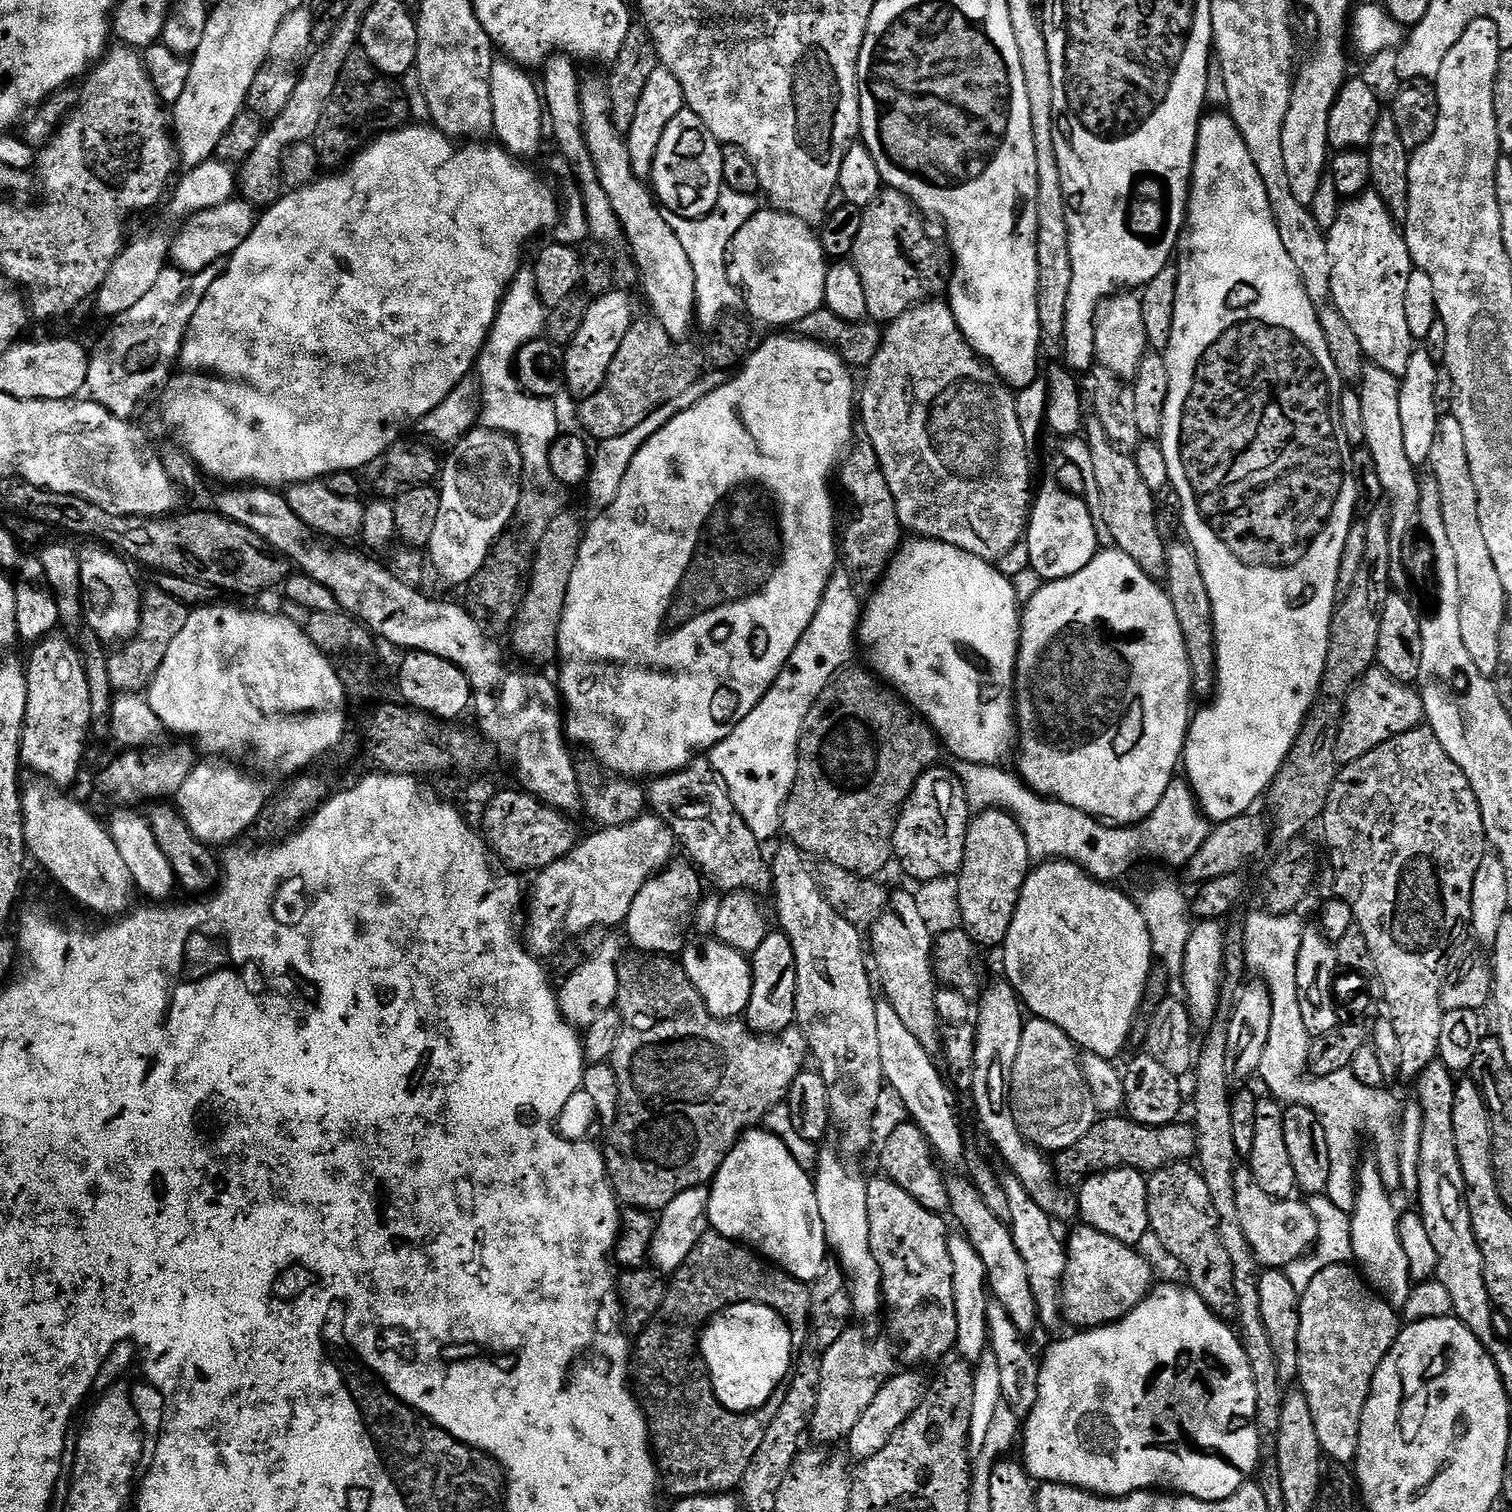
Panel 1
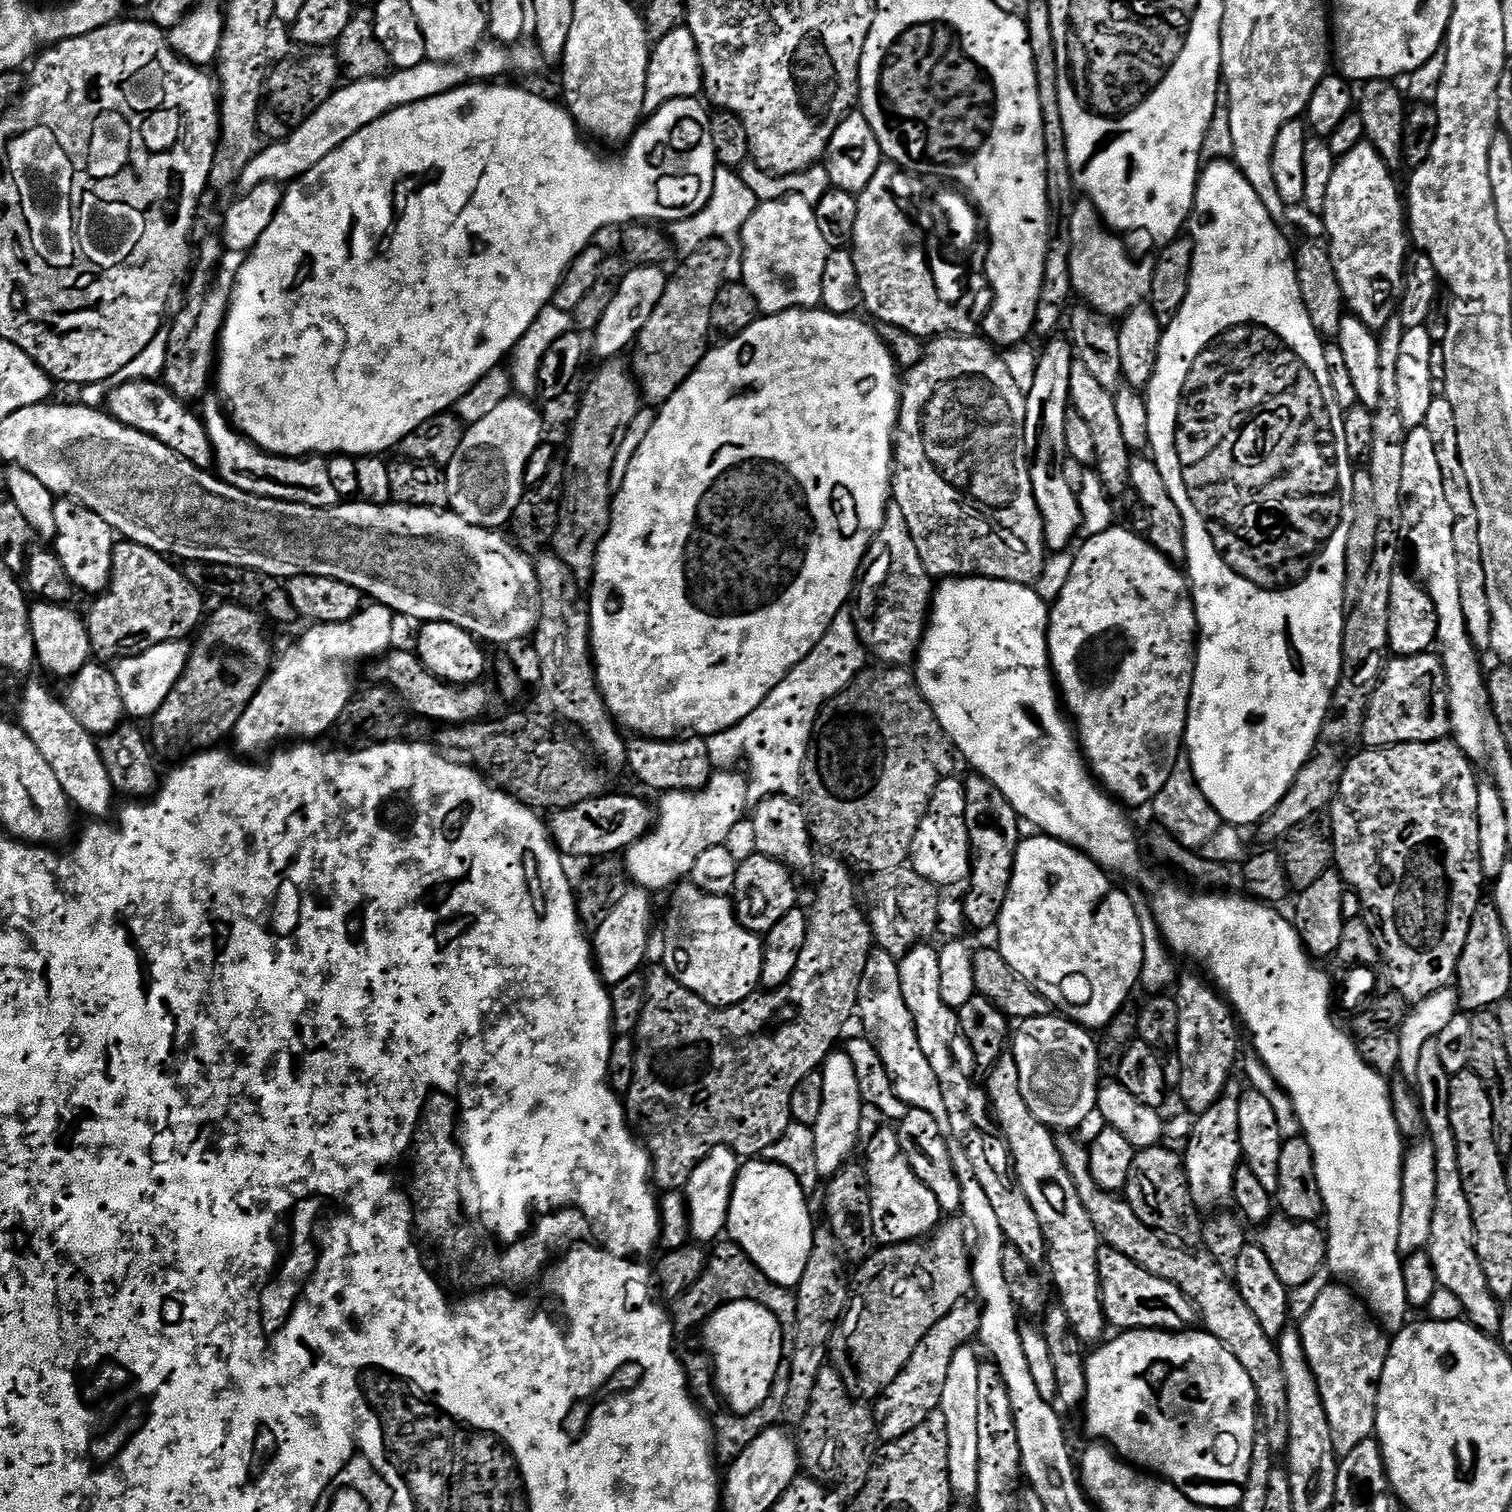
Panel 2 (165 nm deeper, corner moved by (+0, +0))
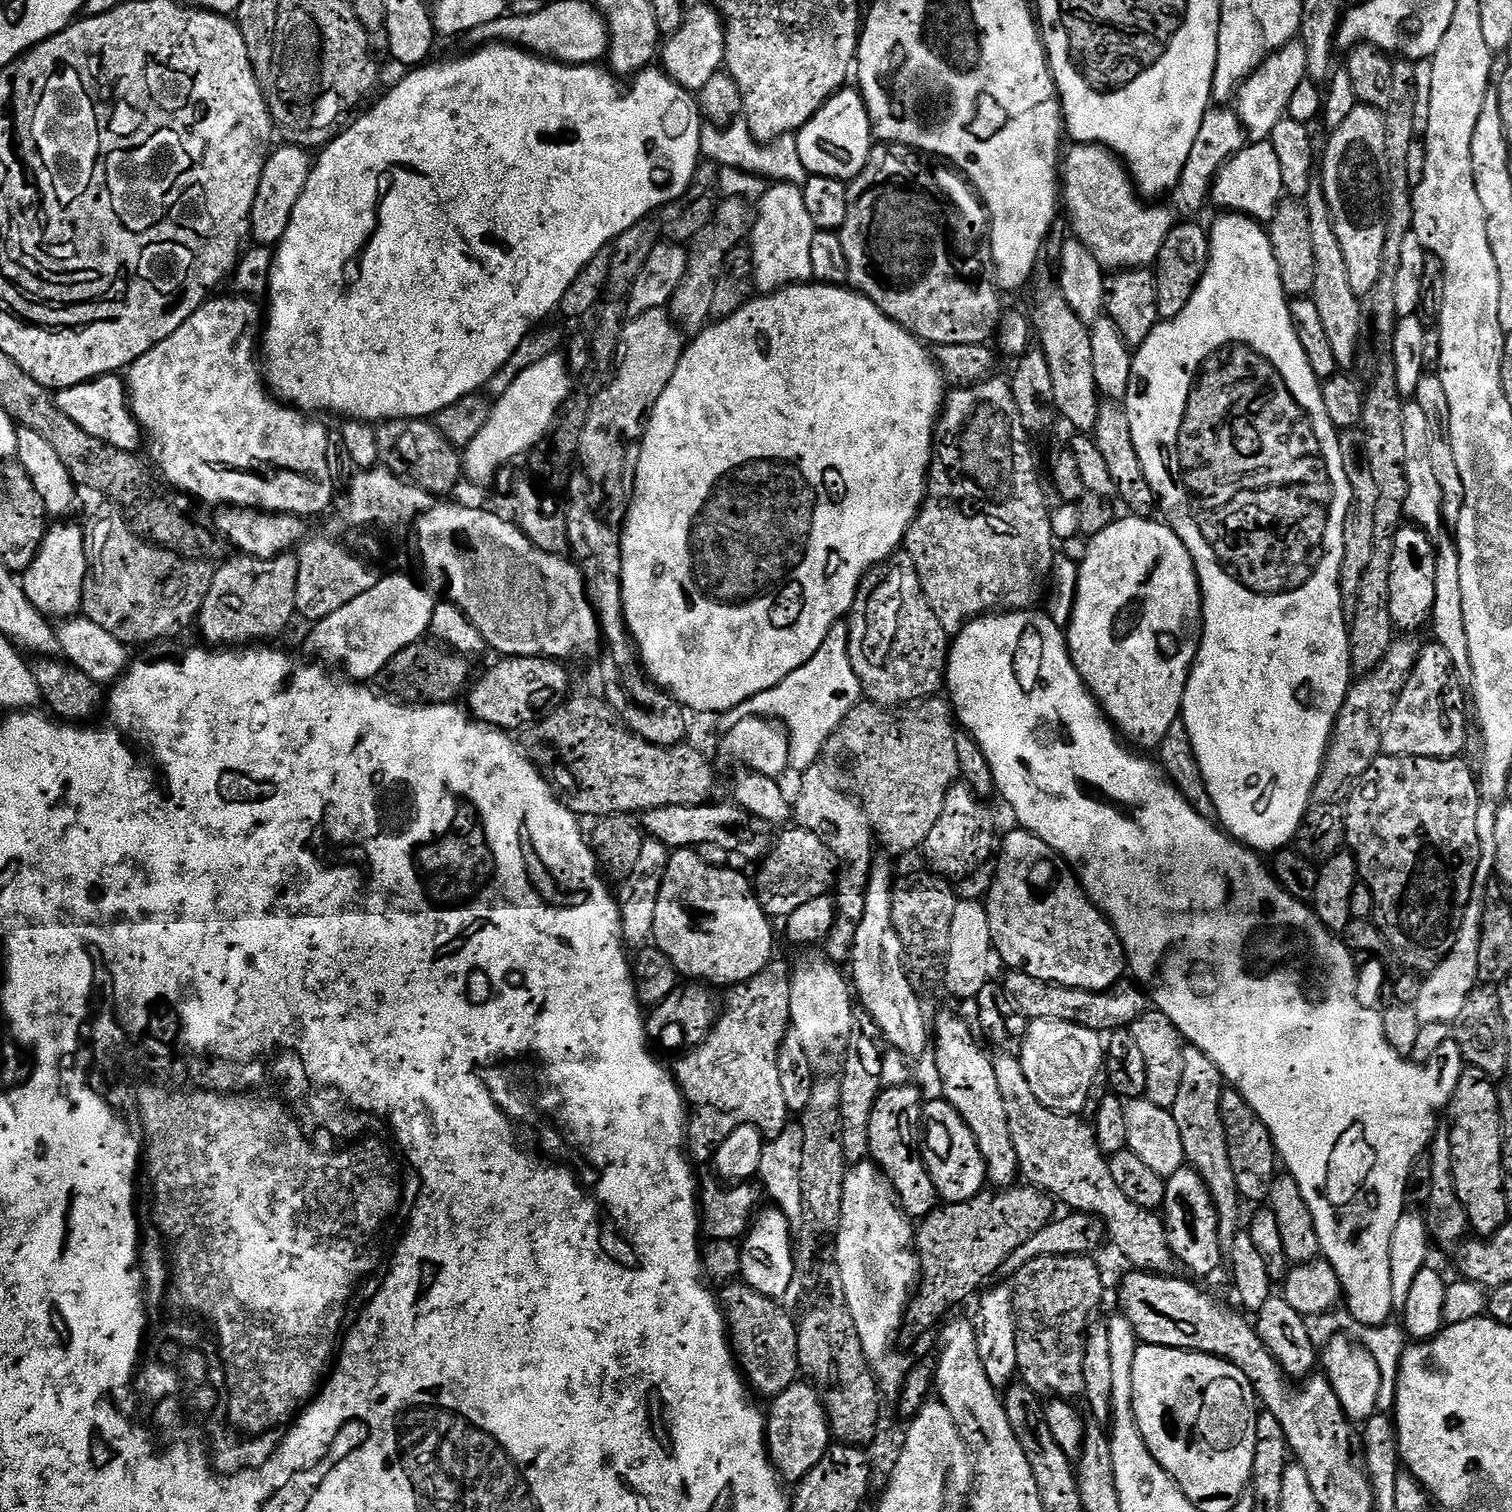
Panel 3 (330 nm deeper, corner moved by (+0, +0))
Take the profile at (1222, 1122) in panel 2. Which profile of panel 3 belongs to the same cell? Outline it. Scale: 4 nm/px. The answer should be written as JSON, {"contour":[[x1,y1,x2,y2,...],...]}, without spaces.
{"contour":[[1179,1168,1167,1177,1164,1185,1162,1219,1168,1226,1168,1241,1177,1261,1185,1264,1191,1275,1208,1276,1220,1268,1220,1259,1225,1259,1225,1249,1220,1247,1220,1219,1210,1196,1210,1190,1195,1168]]}

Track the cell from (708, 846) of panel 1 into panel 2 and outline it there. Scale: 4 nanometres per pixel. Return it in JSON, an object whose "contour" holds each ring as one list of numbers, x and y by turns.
{"contour":[[632,738,627,741,627,745,627,771,632,771,646,787,657,788,657,793,700,790,714,774,714,765,708,756,707,739,650,740,647,738]]}

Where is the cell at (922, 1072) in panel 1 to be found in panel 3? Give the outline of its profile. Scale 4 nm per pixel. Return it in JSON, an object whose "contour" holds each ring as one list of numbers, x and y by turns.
{"contour":[[876,858,872,862,870,882,866,886,866,910,862,910,862,922,858,922,858,930,850,949,850,980,854,985,859,1007,861,1004,868,1011,867,1019,876,1025,887,1047,896,1049,909,1058,915,1058,929,1051,930,1024,929,1021,928,1024,924,1021,924,1008,916,997,918,992,906,967,906,953,894,926,894,875,892,876,891,866,887,864,889,861,884,860]]}

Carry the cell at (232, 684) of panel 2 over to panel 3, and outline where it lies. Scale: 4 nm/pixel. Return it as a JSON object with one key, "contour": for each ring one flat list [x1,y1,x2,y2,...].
{"contour":[[232,554,221,568,212,573,210,594,202,602,198,617,198,629,212,646,248,646,253,642,272,642,288,628,291,620,297,619,296,599,298,598,298,555,285,554,274,558,258,558]]}

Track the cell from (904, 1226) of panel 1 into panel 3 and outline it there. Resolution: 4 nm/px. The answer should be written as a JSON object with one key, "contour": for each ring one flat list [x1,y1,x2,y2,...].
{"contour":[[919,1087,885,1088,874,1102,874,1114,870,1114,868,1155,871,1163,891,1182,896,1199,910,1218,926,1217,938,1207,936,1187,924,1164,924,1153,920,1151,921,1107,922,1092]]}

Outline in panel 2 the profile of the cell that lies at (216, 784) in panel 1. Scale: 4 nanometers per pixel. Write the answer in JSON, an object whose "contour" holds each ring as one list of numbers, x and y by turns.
{"contour":[[375,602,361,607,354,618,350,618,345,624,312,624,309,632,301,638,297,644,292,644,284,652,284,657,273,663,268,677,260,690,254,694,250,706,238,718,234,741,235,751,248,758,256,758,259,752,267,753,275,749,279,740,284,742,312,742,323,732,331,733,340,723,340,715,346,710,346,706,354,698,352,692,352,668,348,664,356,664,359,660,371,662,387,653,393,647,392,644,392,619,394,613,391,608]]}

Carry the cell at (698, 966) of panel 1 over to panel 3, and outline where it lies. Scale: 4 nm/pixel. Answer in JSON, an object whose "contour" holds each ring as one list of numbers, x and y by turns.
{"contour":[[677,848,668,857,658,906,654,909,652,940,670,958,681,977,708,986,731,986,754,978,770,963,772,956,772,928,770,917,762,910,754,891,754,884,729,866,708,865,696,850]]}

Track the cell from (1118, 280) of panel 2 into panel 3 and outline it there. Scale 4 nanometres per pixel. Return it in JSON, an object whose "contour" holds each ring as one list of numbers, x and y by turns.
{"contour":[[1073,143,1071,147,1062,156,1062,204,1068,207,1066,220,1071,235,1080,240,1106,270,1155,265,1162,242,1166,242,1166,234,1170,234,1174,226,1171,210,1142,199,1116,153,1101,144]]}

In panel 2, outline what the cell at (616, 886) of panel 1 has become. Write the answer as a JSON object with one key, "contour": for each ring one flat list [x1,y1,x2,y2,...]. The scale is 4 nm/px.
{"contour":[[720,770,708,779,702,790,663,793,659,797,658,819,652,829,623,853,627,879,635,887,657,894,663,888,671,889,687,881,703,851,727,845,728,835,739,826,743,816,745,819,750,804,748,780,741,773,740,776,736,770]]}

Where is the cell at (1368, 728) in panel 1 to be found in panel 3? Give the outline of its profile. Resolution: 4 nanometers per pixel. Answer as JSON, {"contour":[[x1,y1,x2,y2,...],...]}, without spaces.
{"contour":[[1425,643,1384,724,1381,753,1443,760,1459,757,1468,744,1468,720,1470,724,1470,712,1464,709,1464,692,1460,689,1459,679,1446,646]]}

